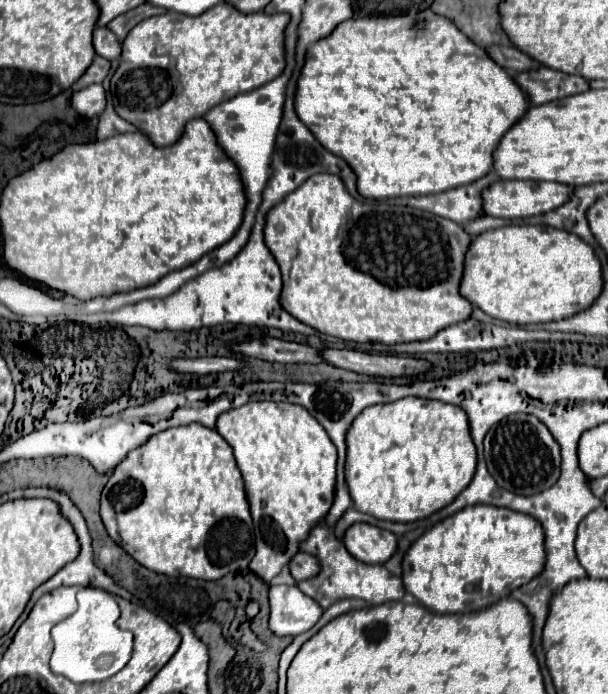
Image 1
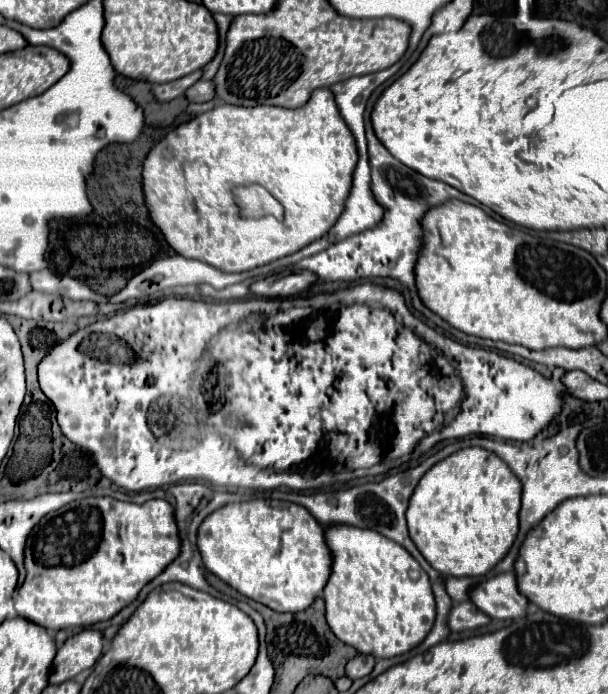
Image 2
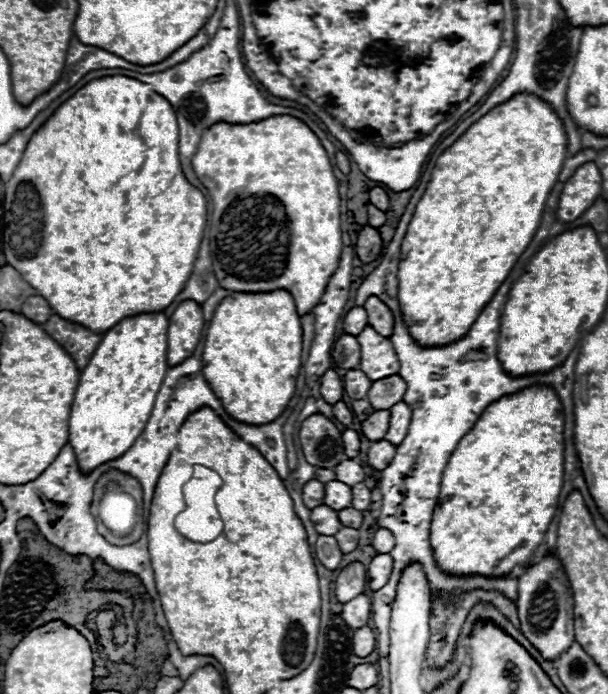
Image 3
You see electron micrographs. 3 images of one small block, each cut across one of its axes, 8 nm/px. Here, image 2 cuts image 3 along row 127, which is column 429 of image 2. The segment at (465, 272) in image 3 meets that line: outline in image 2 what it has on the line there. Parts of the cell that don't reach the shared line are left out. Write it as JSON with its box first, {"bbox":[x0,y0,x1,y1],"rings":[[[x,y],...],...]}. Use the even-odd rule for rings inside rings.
{"bbox":[406,448,522,576],"rings":[[[464,448],[434,468],[430,468],[418,482],[406,512],[410,538],[430,562],[434,570],[444,576],[484,576],[488,574],[512,548],[520,530],[520,500],[522,484],[512,470],[494,454],[484,448]]]}

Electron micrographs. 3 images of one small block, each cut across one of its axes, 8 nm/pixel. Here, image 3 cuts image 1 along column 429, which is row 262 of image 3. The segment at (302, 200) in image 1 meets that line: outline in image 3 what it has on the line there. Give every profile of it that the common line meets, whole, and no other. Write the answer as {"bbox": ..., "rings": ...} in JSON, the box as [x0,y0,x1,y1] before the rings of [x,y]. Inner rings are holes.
{"bbox":[192,116,342,316],"rings":[[[272,116],[244,126],[218,122],[204,130],[192,158],[192,168],[212,196],[214,220],[210,220],[208,240],[212,268],[220,288],[246,294],[288,290],[300,316],[312,312],[336,272],[342,252],[338,180],[334,178],[330,158],[316,134],[292,116]]]}

